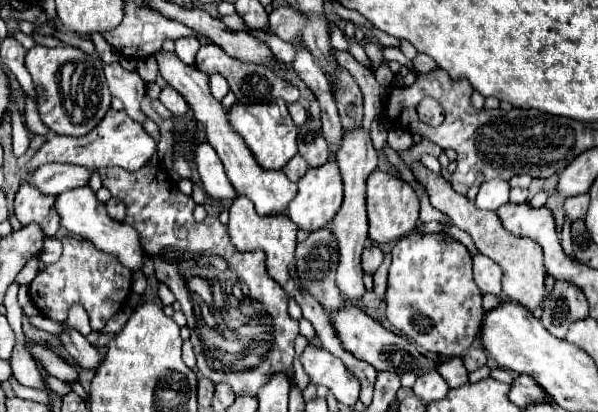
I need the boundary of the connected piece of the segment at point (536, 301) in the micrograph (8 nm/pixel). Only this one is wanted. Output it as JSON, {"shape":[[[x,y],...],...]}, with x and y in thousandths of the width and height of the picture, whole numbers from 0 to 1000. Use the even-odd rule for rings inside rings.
{"shape":[[[692,393],[689,398],[689,417],[692,417],[696,437],[709,447],[709,456],[712,456],[712,466],[719,476],[719,495],[726,505],[732,505],[736,515],[749,519],[759,549],[766,549],[769,558],[776,558],[776,563],[783,563],[789,573],[789,583],[793,583],[796,602],[803,607],[803,617],[813,617],[816,626],[823,626],[839,650],[839,665],[843,665],[839,670],[839,709],[853,728],[873,738],[883,752],[893,752],[896,743],[903,743],[910,718],[913,718],[913,704],[910,704],[913,650],[906,641],[906,602],[903,602],[903,592],[896,583],[890,583],[890,578],[860,573],[856,563],[849,563],[839,549],[839,539],[829,524],[829,515],[796,505],[796,495],[786,490],[779,476],[759,466],[753,442],[742,427],[719,417],[706,393]]]}

